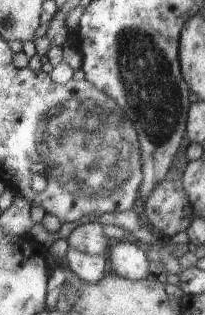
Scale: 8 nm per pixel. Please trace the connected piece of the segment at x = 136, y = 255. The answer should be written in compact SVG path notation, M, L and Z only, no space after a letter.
M130 238L115 240L106 257L110 259L110 267L115 273L124 278L142 280L154 273L147 252L135 245L134 240Z

